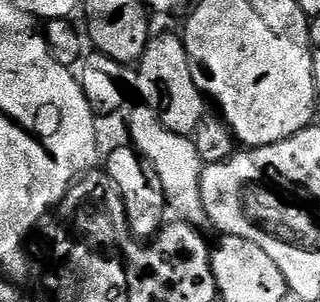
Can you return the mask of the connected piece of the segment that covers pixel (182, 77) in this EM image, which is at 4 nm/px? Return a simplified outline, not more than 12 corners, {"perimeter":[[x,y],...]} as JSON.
{"perimeter":[[151,35],[136,71],[141,103],[190,137],[208,101],[183,37]]}

